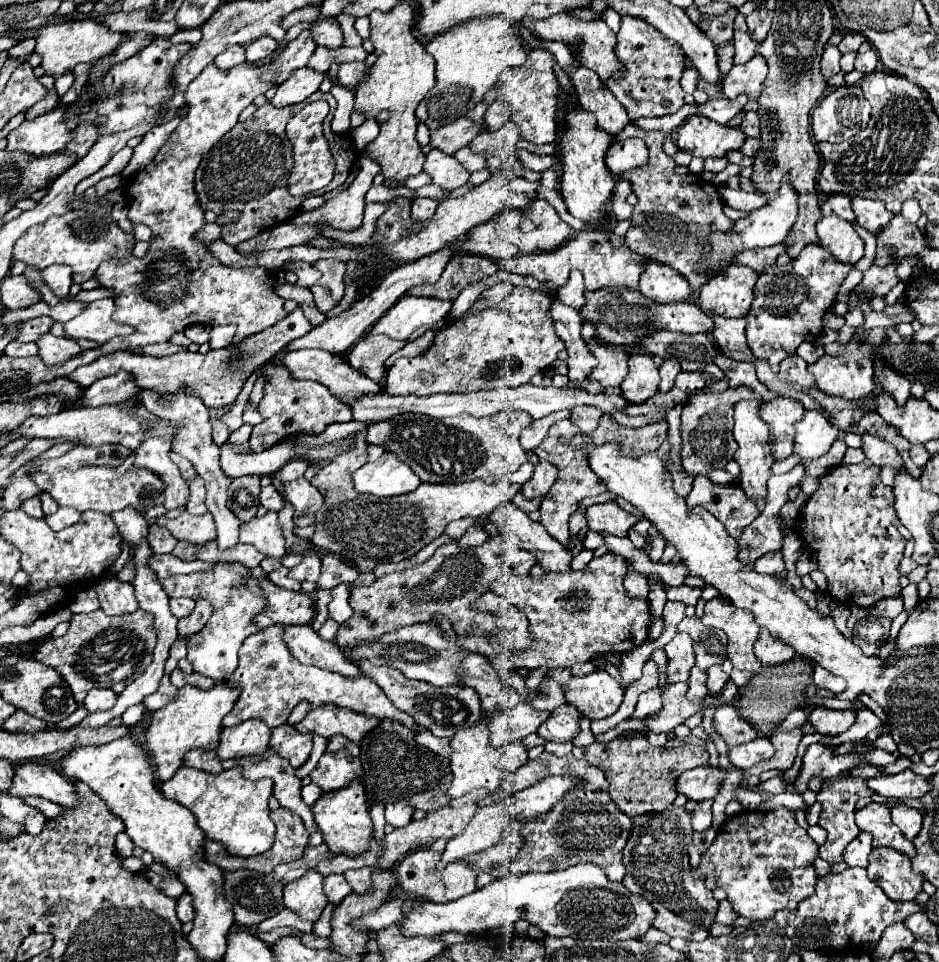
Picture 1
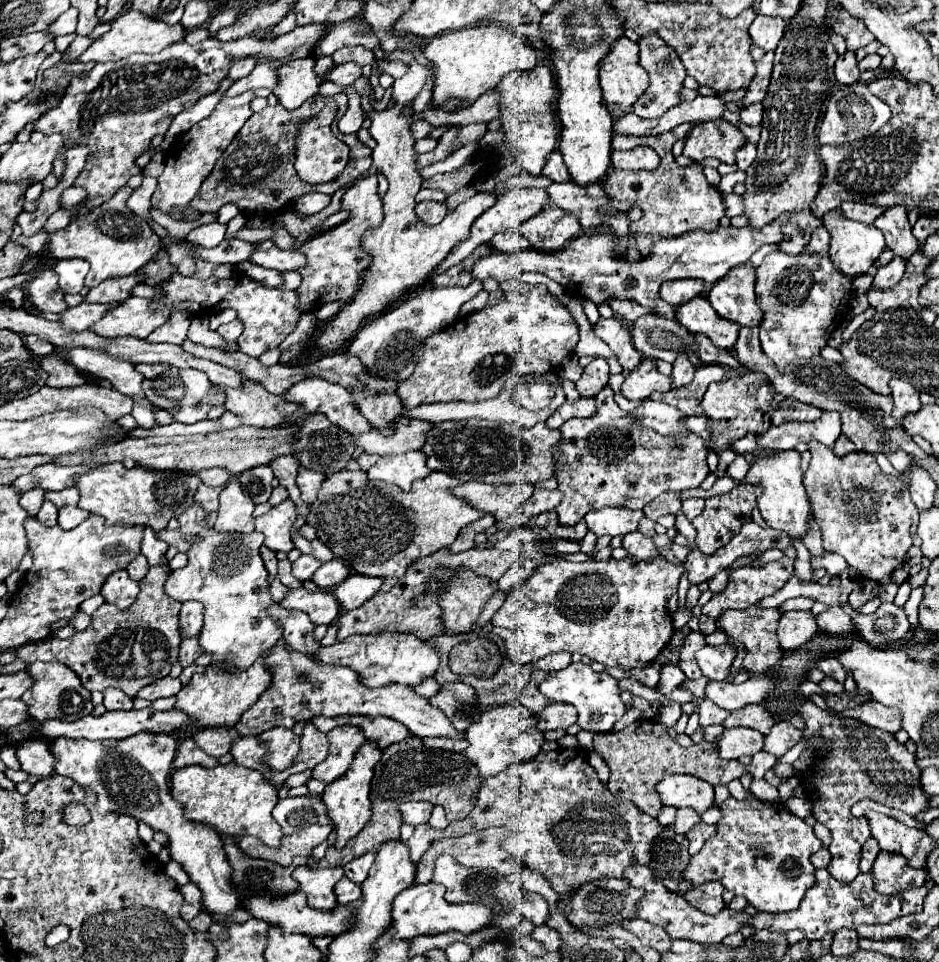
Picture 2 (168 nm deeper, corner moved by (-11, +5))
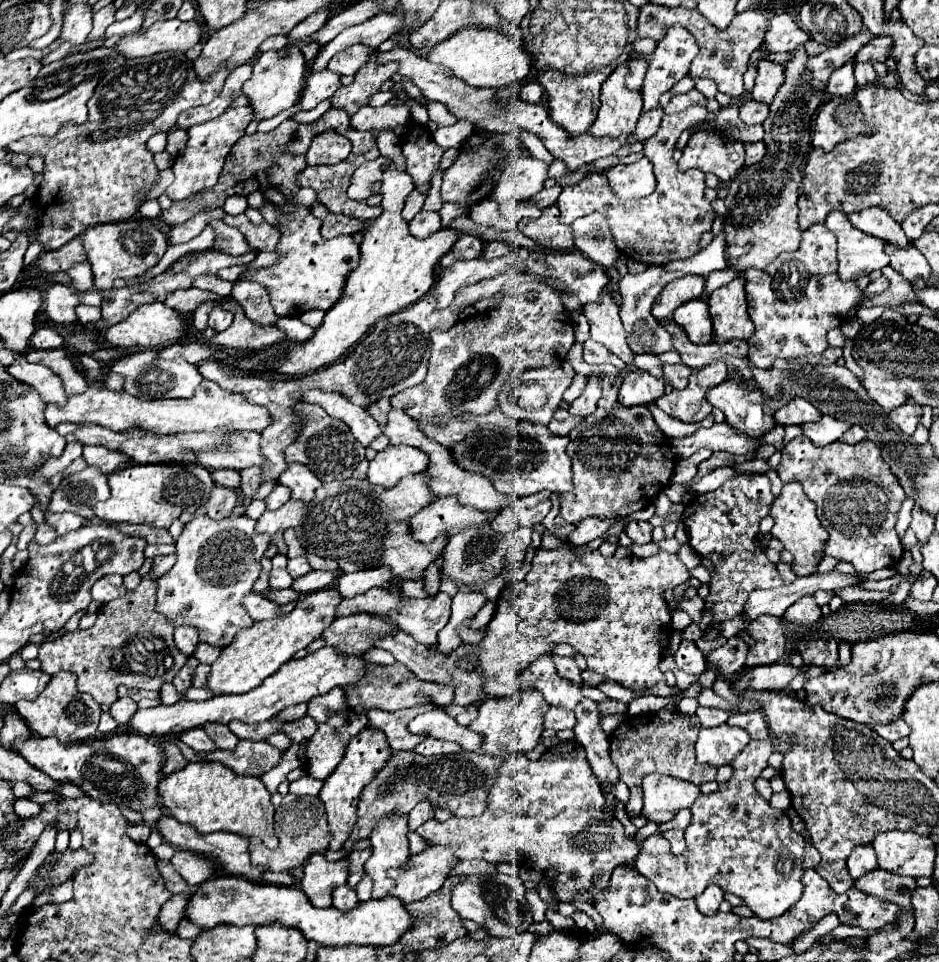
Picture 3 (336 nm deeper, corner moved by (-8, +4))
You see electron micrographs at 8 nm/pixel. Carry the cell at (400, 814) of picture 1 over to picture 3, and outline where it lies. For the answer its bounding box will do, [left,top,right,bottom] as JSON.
[408,801,434,831]

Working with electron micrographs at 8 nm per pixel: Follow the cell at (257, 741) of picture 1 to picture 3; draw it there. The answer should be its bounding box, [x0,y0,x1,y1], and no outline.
[180,727,216,751]

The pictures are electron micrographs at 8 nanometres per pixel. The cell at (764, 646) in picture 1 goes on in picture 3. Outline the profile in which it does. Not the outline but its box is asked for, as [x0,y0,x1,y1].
[782,597,822,627]

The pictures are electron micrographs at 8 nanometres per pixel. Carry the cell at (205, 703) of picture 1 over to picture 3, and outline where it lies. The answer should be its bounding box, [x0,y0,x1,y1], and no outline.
[206,587,342,693]

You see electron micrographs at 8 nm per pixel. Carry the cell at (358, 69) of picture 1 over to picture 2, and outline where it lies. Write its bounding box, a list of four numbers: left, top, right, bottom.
[327,62,361,84]

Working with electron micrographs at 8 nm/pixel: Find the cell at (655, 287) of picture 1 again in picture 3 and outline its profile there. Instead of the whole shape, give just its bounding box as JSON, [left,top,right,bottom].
[650,275,704,319]

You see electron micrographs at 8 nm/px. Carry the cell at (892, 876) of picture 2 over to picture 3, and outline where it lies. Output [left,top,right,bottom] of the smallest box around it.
[856,871,916,935]

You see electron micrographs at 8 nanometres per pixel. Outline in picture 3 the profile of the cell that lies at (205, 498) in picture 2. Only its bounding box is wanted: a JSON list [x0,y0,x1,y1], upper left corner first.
[202,487,238,519]

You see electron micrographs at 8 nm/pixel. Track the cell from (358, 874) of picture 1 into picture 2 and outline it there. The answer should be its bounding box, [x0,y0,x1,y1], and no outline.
[345,852,375,884]

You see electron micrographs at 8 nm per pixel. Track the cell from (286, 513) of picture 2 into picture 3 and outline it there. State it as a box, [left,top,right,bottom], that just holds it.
[256,473,448,579]

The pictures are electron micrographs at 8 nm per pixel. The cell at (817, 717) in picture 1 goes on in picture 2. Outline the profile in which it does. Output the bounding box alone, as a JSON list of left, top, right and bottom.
[839,700,901,732]

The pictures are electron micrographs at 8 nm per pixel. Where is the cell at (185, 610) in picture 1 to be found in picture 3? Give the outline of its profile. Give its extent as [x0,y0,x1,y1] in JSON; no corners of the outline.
[174,627,198,655]

